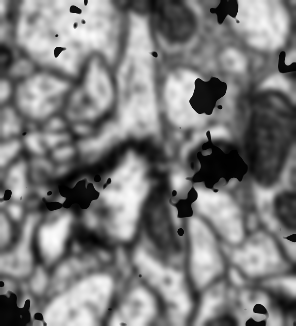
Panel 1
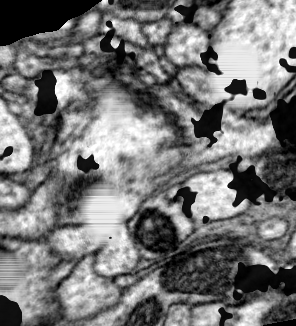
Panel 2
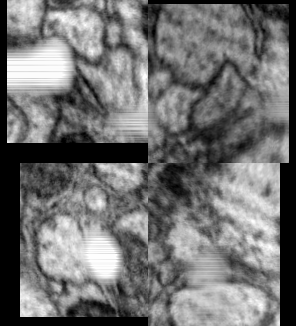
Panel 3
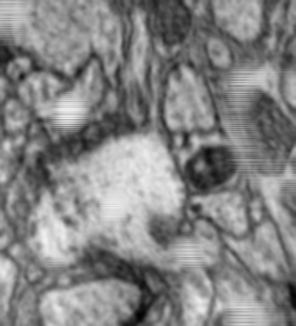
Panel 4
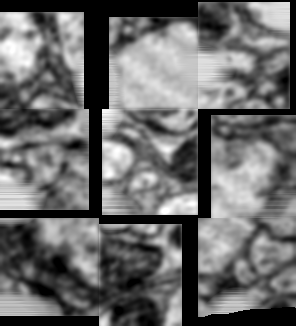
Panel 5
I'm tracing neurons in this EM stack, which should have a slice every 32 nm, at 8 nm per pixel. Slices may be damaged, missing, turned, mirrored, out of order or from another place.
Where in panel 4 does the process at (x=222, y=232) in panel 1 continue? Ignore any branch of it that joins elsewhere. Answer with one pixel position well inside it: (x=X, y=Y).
(x=227, y=209)

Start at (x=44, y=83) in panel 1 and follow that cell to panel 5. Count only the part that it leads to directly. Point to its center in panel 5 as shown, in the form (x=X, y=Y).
(x=266, y=255)

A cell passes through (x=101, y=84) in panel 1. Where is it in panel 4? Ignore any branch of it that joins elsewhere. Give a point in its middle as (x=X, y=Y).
(x=86, y=93)

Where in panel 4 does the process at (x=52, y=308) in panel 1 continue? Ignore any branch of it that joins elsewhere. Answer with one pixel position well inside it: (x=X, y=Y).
(x=86, y=320)

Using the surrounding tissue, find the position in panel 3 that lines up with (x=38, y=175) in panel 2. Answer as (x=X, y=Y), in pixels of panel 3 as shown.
(x=275, y=283)

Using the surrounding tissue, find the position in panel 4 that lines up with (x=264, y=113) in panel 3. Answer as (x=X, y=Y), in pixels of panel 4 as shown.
(x=117, y=120)

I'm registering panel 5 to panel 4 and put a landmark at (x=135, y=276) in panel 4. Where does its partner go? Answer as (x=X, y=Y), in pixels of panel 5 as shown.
(x=280, y=197)

